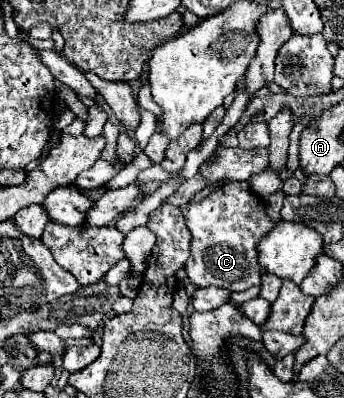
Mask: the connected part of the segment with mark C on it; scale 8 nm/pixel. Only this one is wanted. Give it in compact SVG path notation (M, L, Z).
M227 182L199 204L181 208L185 224L191 232L191 256L185 262L185 272L195 286L217 286L229 292L243 292L261 284L255 244L271 232L275 222L269 218L265 204L251 192L247 182Z

